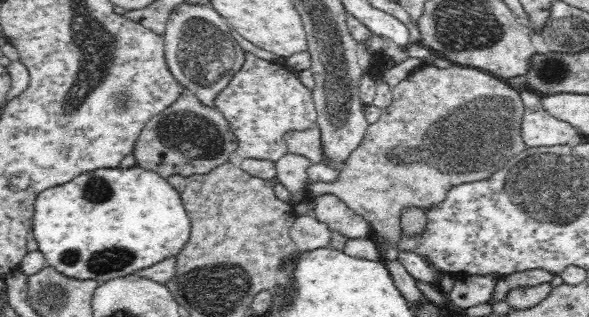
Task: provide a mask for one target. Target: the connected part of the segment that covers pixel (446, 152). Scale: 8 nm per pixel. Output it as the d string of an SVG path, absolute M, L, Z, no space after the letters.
M432 64L420 65L391 90L392 103L381 111L378 121L369 124L360 145L341 165L338 179L330 183L310 181L307 185L311 197L322 193L338 196L352 211L369 222L372 231L385 235L389 248L382 253L383 261L399 257L394 243L403 231L400 224L404 207L416 205L426 210L442 201L454 185L488 178L527 147L521 138L524 104L520 99L520 90L485 71L460 64L444 69Z

